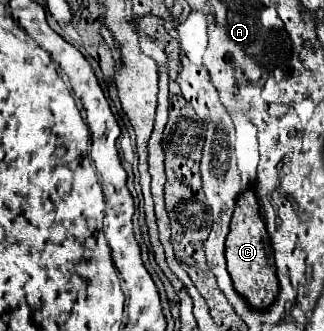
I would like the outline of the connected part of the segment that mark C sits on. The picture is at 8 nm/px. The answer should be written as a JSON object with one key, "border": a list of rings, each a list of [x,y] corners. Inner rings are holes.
{"border":[[[249,187],[237,195],[237,207],[233,211],[229,235],[227,235],[225,259],[227,259],[227,267],[229,267],[237,293],[241,293],[249,301],[251,307],[265,309],[275,301],[275,297],[279,293],[279,283],[277,283],[277,275],[275,275],[273,249],[271,249],[271,241],[269,241],[269,235],[265,229],[265,221],[259,213],[259,201],[257,201],[253,187]]]}

